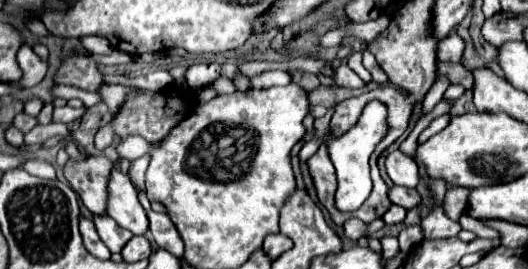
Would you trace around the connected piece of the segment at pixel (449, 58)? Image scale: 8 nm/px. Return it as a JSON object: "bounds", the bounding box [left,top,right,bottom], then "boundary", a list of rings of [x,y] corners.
{"bounds":[436,32,464,62],"boundary":[[[452,32],[448,34],[448,38],[438,40],[436,60],[438,62],[460,62],[462,52],[464,52],[464,42],[456,32]]]}

